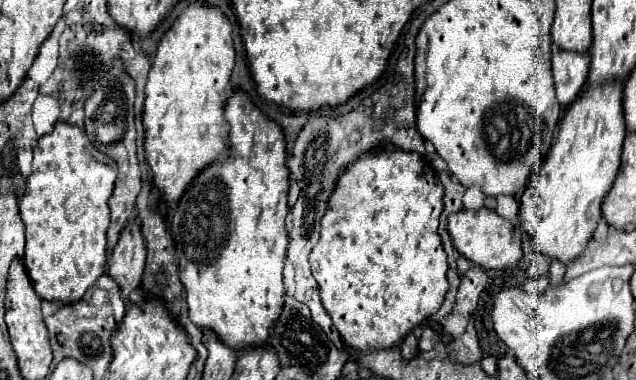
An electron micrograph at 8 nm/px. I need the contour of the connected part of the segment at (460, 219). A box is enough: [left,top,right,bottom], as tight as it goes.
[448,207,522,269]

